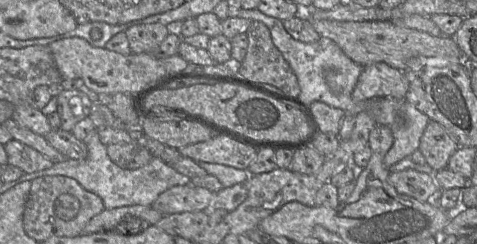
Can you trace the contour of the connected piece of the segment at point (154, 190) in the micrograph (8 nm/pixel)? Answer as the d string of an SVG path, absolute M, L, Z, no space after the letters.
M97 131L91 132L84 143L88 149L88 156L84 160L67 158L54 163L49 169L34 173L25 173L19 177L17 184L24 181L32 181L44 176L66 176L75 179L87 191L99 196L105 208L113 209L129 205L151 206L157 197L169 188L186 182L184 177L162 159L153 156L150 162L138 169L130 170L122 168L114 163L107 154L106 145L100 141Z

